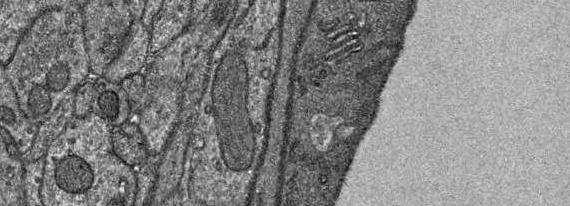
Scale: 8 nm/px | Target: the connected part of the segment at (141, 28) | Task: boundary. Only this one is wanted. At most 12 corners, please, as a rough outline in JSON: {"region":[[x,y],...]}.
{"region":[[134,20],[103,76],[121,84],[149,60],[150,28]]}

